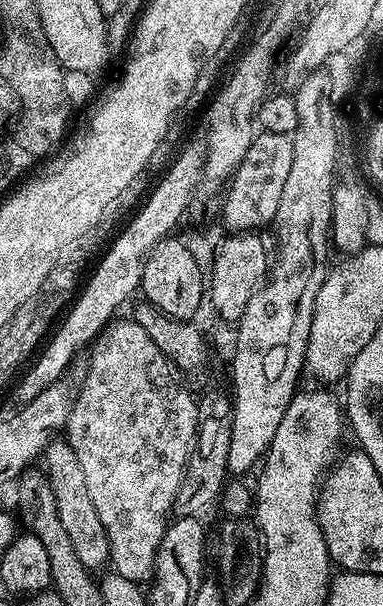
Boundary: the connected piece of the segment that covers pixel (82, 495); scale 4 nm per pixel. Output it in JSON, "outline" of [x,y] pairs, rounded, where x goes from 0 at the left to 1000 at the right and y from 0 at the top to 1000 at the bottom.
{"outline":[[[141,723],[120,738],[110,754],[110,772],[141,809],[141,828],[151,835],[151,855],[162,855],[162,870],[183,881],[183,896],[204,921],[232,941],[253,941],[287,924],[277,875],[266,868],[266,855],[245,842],[245,828],[235,823],[235,807],[225,802],[225,787],[214,769],[204,764],[204,749],[178,733],[175,724]]]}

